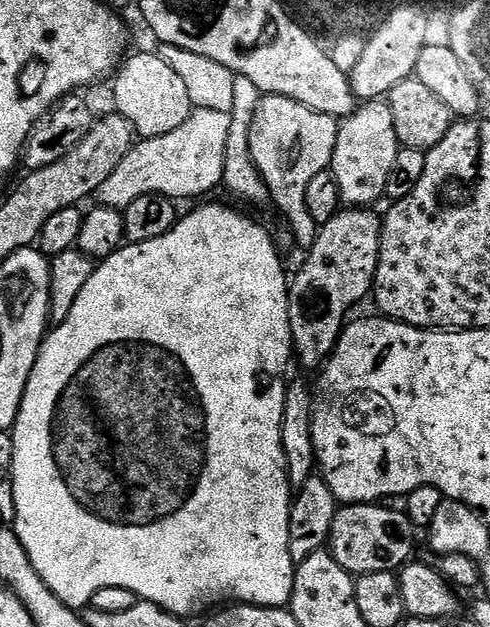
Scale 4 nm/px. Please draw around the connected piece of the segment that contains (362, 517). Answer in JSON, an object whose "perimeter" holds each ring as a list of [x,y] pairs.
{"perimeter":[[[348,503],[335,513],[328,538],[328,549],[341,568],[362,576],[373,572],[393,572],[408,563],[413,550],[415,527],[402,510],[387,508],[378,503]]]}

